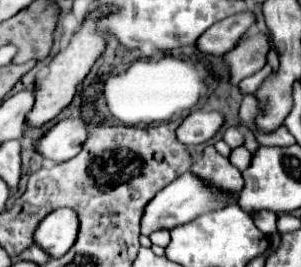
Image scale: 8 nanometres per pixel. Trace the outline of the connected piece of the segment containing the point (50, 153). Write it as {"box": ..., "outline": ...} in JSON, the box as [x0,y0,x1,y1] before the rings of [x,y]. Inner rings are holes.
{"box":[34,119,86,163],"outline":[[[62,119],[34,143],[34,151],[44,159],[62,163],[78,155],[84,141],[86,141],[86,125],[82,123],[82,119],[76,121]]]}

